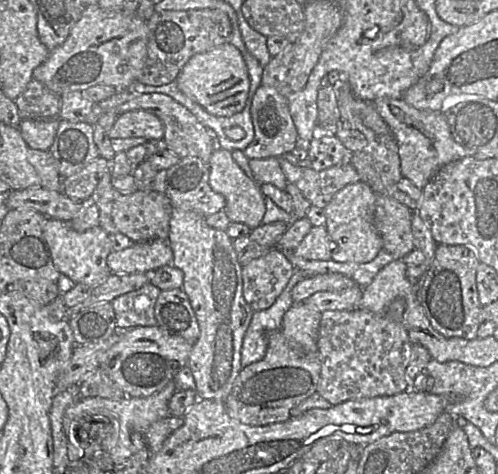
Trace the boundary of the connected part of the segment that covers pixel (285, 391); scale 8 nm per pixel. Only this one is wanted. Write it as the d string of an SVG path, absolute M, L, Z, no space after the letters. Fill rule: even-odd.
M279 330L267 333L264 358L242 367L230 395L225 400L229 416L250 426L264 426L284 422L291 409L316 392L320 381L319 352L308 353Z

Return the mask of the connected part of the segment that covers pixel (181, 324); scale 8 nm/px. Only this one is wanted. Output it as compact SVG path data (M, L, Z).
M182 288L161 291L154 306L154 316L157 326L170 335L193 343L199 337L196 316Z

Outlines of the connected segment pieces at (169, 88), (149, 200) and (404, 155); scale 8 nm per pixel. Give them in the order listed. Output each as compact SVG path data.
M135 81L131 90L139 94L160 93L166 94L186 107L197 119L215 135L216 145L219 148L234 151L244 150L253 140L254 128L250 114L250 96L247 106L241 112L231 116L217 116L206 111L192 98L184 94L173 81L162 86L150 86Z
M105 174L90 198L99 209L98 227L108 234L123 234L134 243L167 240L174 207L166 193L151 189L122 194L113 187L111 180L111 174Z
M381 97L373 103L397 141L403 178L415 186L422 189L441 167L456 159L469 157L467 151L453 139L442 112L419 110L410 106L403 97Z

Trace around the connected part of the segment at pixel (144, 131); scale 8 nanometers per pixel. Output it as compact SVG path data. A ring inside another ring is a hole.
M134 110L120 114L108 136L111 139L132 137L163 139L164 126L155 114L146 110Z

